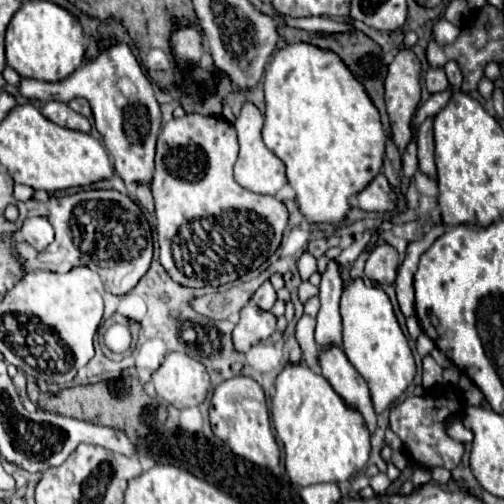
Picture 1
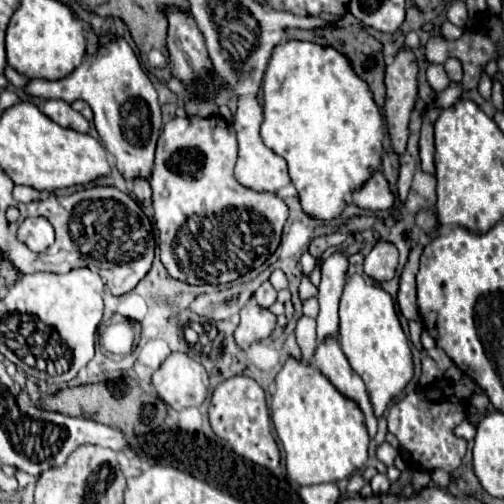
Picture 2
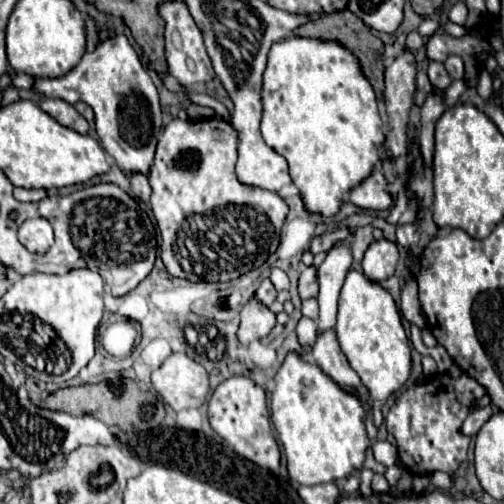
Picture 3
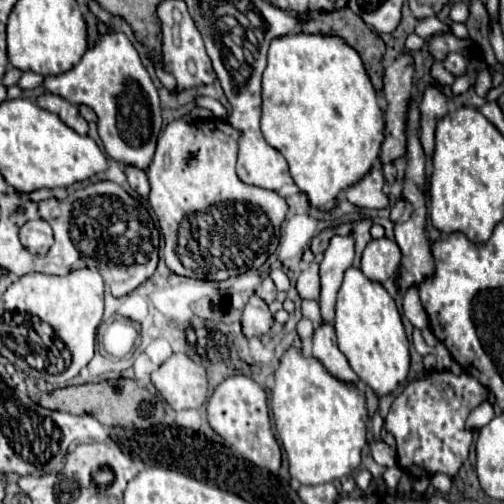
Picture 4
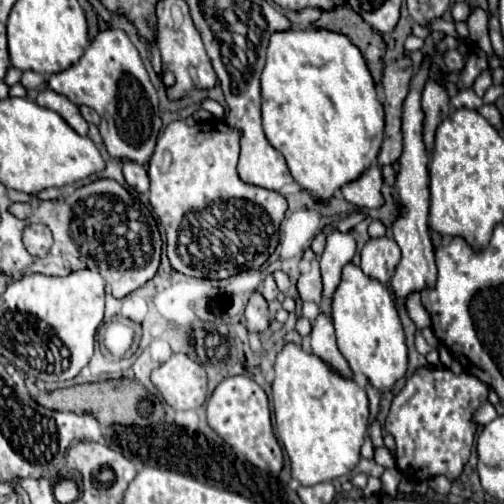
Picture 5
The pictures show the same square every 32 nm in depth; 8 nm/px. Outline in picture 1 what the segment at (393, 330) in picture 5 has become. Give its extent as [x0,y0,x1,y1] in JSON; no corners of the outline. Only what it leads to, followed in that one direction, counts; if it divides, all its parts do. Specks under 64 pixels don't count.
[340,278,416,414]

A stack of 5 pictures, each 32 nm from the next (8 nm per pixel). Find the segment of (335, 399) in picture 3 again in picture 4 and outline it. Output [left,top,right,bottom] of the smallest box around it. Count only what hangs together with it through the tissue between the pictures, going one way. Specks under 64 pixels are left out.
[272,346,368,486]

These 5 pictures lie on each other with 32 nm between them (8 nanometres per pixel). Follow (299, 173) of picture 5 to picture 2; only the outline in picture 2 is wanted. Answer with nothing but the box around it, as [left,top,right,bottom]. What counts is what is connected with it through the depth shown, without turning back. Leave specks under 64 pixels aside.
[262,40,384,220]

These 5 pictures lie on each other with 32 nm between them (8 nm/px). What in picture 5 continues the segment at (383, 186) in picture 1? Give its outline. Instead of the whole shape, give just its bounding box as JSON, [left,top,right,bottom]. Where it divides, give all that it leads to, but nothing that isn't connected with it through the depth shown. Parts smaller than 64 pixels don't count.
[340,164,382,208]

